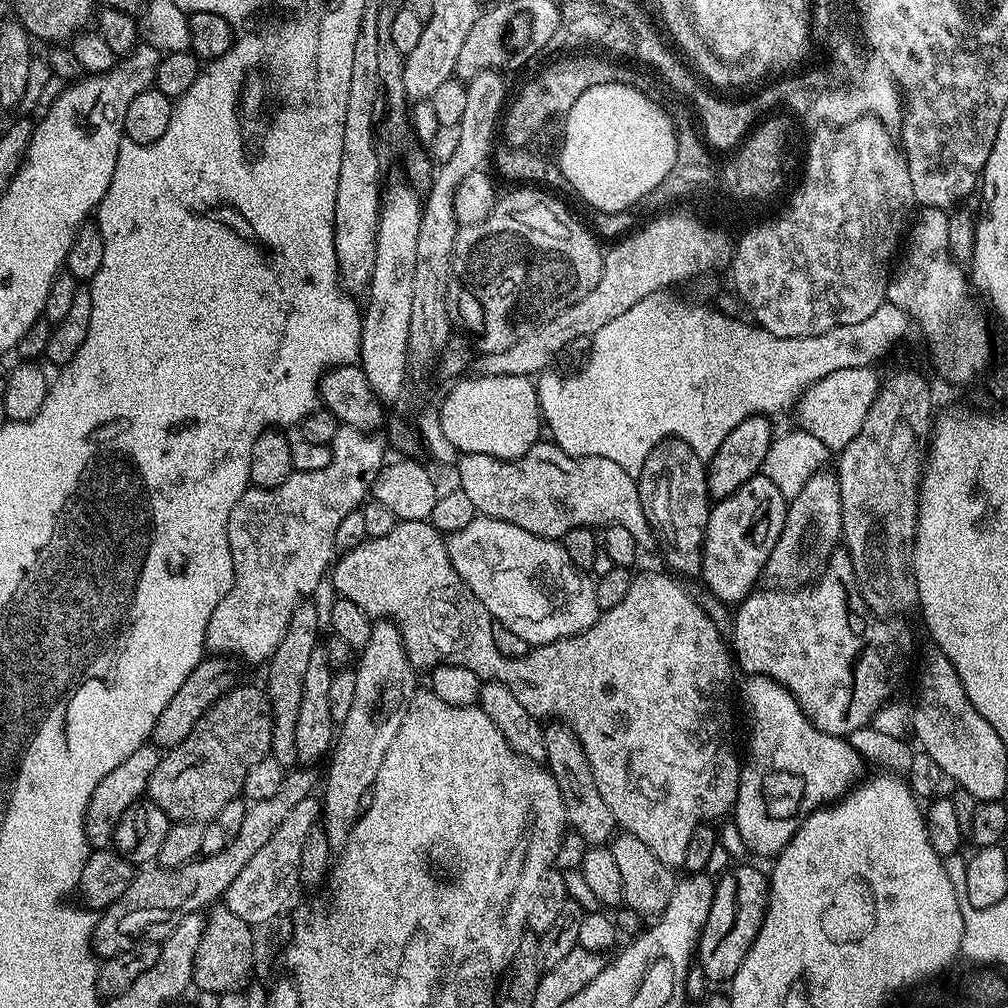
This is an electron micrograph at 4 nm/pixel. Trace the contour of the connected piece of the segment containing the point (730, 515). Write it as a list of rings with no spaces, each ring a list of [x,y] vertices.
[[[762,474],[751,476],[734,494],[725,500],[715,501],[714,507],[708,514],[708,525],[704,535],[704,566],[702,581],[708,587],[707,591],[717,600],[728,606],[739,605],[740,601],[753,591],[756,578],[764,573],[766,562],[778,542],[784,529],[789,501],[779,492],[774,482]]]

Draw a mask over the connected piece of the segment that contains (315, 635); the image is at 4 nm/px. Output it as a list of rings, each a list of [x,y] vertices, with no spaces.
[[[302,602],[295,610],[292,611],[290,618],[290,626],[286,626],[286,634],[282,634],[282,642],[278,642],[278,650],[274,650],[272,659],[267,661],[268,668],[268,686],[266,685],[266,693],[269,704],[272,707],[273,722],[273,738],[271,756],[286,770],[291,769],[297,763],[296,755],[298,754],[298,746],[296,744],[296,734],[298,726],[298,709],[302,706],[302,681],[306,679],[306,669],[310,662],[310,654],[314,654],[318,650],[316,644],[320,640],[320,620],[322,624],[322,616],[316,613],[316,608],[312,602]]]

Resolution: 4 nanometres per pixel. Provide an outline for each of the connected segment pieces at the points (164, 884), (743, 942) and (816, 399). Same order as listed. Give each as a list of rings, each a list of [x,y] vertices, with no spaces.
[[[296,766],[291,770],[285,771],[284,777],[282,778],[282,786],[273,794],[273,796],[271,796],[271,798],[254,800],[248,804],[246,818],[242,818],[242,826],[238,829],[238,834],[234,834],[234,838],[218,854],[197,858],[190,861],[186,866],[178,866],[177,868],[161,868],[159,866],[152,866],[147,870],[137,871],[135,875],[133,875],[132,881],[130,882],[130,890],[126,890],[126,894],[122,894],[122,898],[118,898],[118,902],[114,902],[109,906],[109,908],[105,908],[99,913],[96,922],[96,929],[92,935],[92,950],[96,953],[97,957],[107,958],[109,956],[113,956],[114,954],[122,954],[126,950],[135,948],[136,945],[145,942],[163,942],[164,939],[166,939],[166,937],[169,936],[170,933],[174,930],[174,926],[178,926],[178,922],[182,922],[182,918],[186,918],[186,914],[194,914],[195,912],[203,913],[209,906],[215,905],[217,901],[223,897],[224,892],[230,886],[230,882],[234,882],[234,878],[238,878],[238,873],[240,873],[240,871],[246,867],[246,862],[250,862],[250,858],[254,858],[254,854],[258,854],[258,850],[262,850],[262,846],[266,846],[266,842],[270,842],[270,837],[277,832],[278,826],[282,826],[283,820],[285,820],[285,818],[290,815],[290,810],[294,810],[294,806],[298,806],[298,802],[302,802],[302,798],[313,795],[313,793],[317,791],[318,776],[316,780],[316,770],[317,769],[312,766]]]
[[[748,864],[734,869],[729,876],[719,877],[714,906],[710,906],[710,918],[706,918],[698,945],[698,966],[710,982],[731,981],[738,966],[742,966],[742,958],[746,958],[764,921],[764,912],[768,908],[768,882],[765,873],[763,876]]]
[[[875,367],[854,370],[834,370],[818,382],[811,384],[794,405],[794,413],[800,419],[799,427],[818,438],[829,450],[845,448],[858,434],[874,398],[880,392],[881,377],[876,377]]]

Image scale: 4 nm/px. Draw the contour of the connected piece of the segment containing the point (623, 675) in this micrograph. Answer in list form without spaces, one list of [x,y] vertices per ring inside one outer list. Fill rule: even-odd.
[[[401,520],[394,526],[394,530],[390,530],[390,534],[382,534],[382,538],[363,540],[358,547],[343,553],[333,563],[330,569],[330,581],[332,580],[333,586],[336,587],[337,597],[354,602],[354,606],[358,606],[368,616],[391,618],[394,621],[402,634],[402,642],[406,646],[406,654],[413,668],[431,670],[440,664],[466,666],[466,670],[474,670],[474,674],[478,674],[481,681],[505,684],[510,694],[514,694],[514,698],[518,698],[518,702],[526,706],[531,716],[551,718],[572,728],[586,750],[586,758],[590,758],[590,766],[594,770],[594,782],[602,794],[602,799],[606,801],[606,806],[610,806],[610,814],[614,814],[617,825],[623,831],[634,834],[634,838],[640,839],[650,850],[650,854],[658,858],[658,862],[676,870],[684,863],[686,846],[690,842],[690,834],[694,834],[696,827],[702,822],[716,822],[719,816],[724,816],[727,812],[729,815],[735,809],[742,760],[739,755],[736,757],[736,744],[732,741],[732,704],[728,701],[728,691],[732,688],[732,668],[734,672],[733,653],[726,643],[725,635],[723,638],[720,634],[721,627],[708,617],[703,603],[699,599],[695,600],[680,585],[683,583],[675,575],[664,572],[637,571],[632,577],[626,598],[622,598],[618,606],[603,609],[594,626],[549,644],[535,645],[528,653],[518,658],[506,658],[498,650],[498,646],[494,646],[492,615],[488,613],[486,606],[482,606],[482,602],[478,602],[478,598],[468,589],[466,582],[462,582],[458,570],[454,570],[450,562],[445,533],[439,532],[428,520]]]

